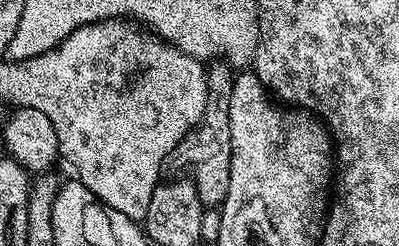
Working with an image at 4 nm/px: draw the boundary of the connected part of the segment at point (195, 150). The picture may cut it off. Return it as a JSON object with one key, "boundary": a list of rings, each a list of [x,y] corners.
{"boundary":[[[224,60],[214,61],[206,69],[209,96],[205,105],[205,112],[198,126],[181,141],[180,149],[185,150],[185,162],[190,166],[191,177],[195,188],[199,192],[201,205],[206,208],[217,208],[224,203],[227,188],[231,184],[231,92],[235,70]]]}

